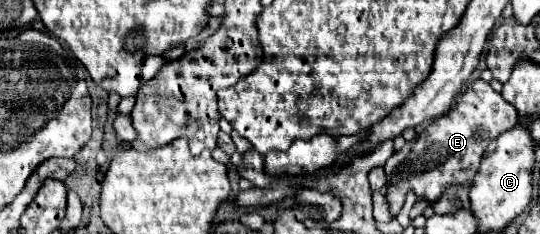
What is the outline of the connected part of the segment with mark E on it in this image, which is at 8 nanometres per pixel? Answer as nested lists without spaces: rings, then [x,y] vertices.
[[[477,79],[469,83],[465,93],[457,97],[451,111],[447,111],[447,115],[439,115],[435,123],[429,123],[423,129],[409,159],[399,169],[399,173],[391,177],[391,185],[387,187],[385,195],[391,205],[391,215],[395,217],[399,213],[409,189],[415,191],[417,197],[427,197],[431,203],[435,203],[447,185],[471,183],[487,143],[517,123],[519,113],[515,107],[511,107],[511,103],[507,103],[501,93],[493,91],[487,81]]]

